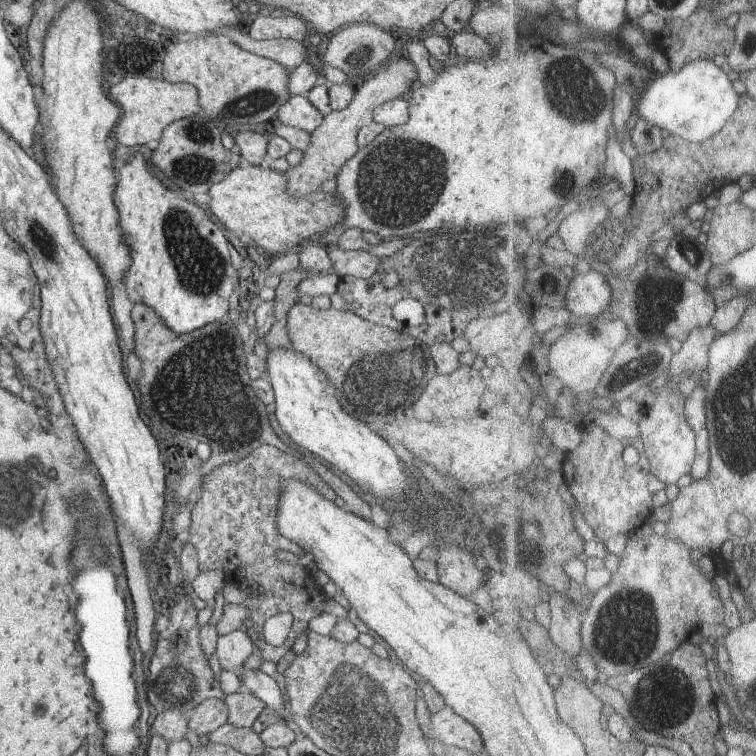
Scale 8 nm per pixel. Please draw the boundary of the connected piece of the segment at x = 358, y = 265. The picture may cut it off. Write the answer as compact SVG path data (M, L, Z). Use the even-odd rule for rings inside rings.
M337 245L329 249L332 262L331 272L336 273L340 280L344 276L356 276L356 278L368 278L374 276L374 272L380 268L381 258L368 251L343 250Z

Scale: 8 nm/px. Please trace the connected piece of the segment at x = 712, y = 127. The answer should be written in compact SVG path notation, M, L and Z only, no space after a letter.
M698 59L681 72L657 75L652 83L641 97L640 117L694 143L707 142L723 132L741 104L730 76L710 59Z

